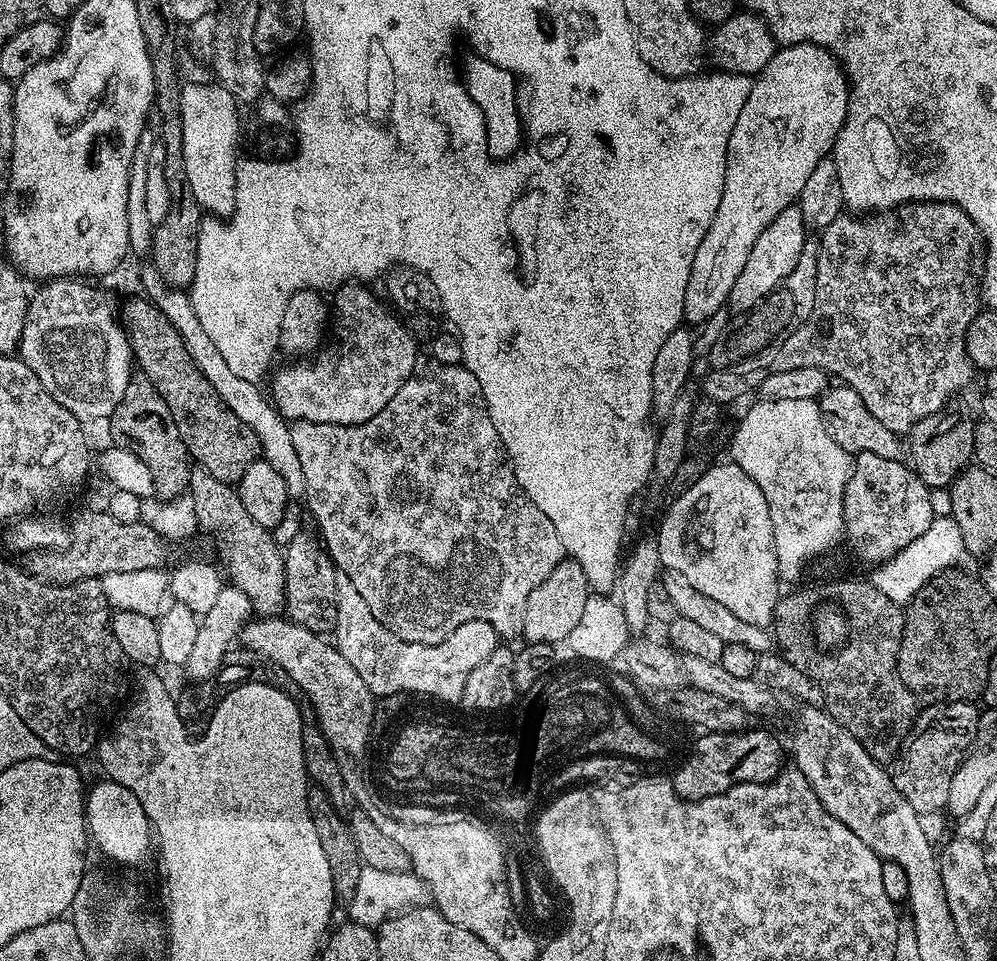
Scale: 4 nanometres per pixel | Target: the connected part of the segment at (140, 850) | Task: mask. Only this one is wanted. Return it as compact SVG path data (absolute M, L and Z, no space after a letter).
M104 778L101 784L96 784L87 789L86 792L86 819L88 822L88 835L91 843L100 847L100 852L108 860L116 864L140 864L148 856L148 851L154 848L154 829L146 818L146 810L142 810L142 802L134 798L126 786L118 782Z

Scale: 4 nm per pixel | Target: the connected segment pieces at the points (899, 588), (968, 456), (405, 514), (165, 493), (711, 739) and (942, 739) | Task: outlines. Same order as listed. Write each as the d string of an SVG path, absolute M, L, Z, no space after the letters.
M937 515L933 519L930 530L922 534L914 544L906 546L897 556L891 556L871 573L872 584L882 595L891 600L912 600L926 582L930 582L939 572L952 570L957 567L960 559L965 559L966 553L962 534L958 526L947 515Z
M949 402L945 404L944 409L935 412L930 418L922 418L922 422L912 427L906 440L906 448L910 453L910 460L912 456L914 471L920 475L920 481L929 490L947 489L974 460L974 419L972 420L966 405L956 403Z
M431 354L421 355L410 378L402 382L402 390L398 390L398 394L394 394L394 398L390 398L390 402L386 402L386 406L378 410L374 418L350 426L297 420L292 424L292 437L302 462L302 474L306 477L304 496L316 519L315 527L322 537L322 543L338 571L354 582L354 590L358 590L366 606L370 606L370 614L374 614L374 618L378 618L378 622L382 622L390 634L406 642L437 644L454 634L462 622L481 620L494 626L497 637L517 637L524 627L530 590L534 590L534 586L542 586L550 570L566 559L566 553L562 538L558 538L558 530L554 530L554 522L550 522L550 518L546 518L546 514L542 514L542 510L530 502L522 486L518 486L518 478L508 460L502 438L498 430L494 430L494 422L490 422L490 410L486 406L486 398L482 398L482 386L478 386L478 378L474 378L468 368L460 364L443 364Z
M133 374L126 386L122 402L118 402L106 427L112 435L111 443L115 447L130 450L138 454L138 458L142 458L142 462L146 464L151 477L154 478L155 495L160 496L161 501L172 500L187 489L190 457L182 442L182 434L178 434L178 426L170 414L170 406L162 402L150 378L146 378L143 374Z
M752 726L728 736L708 736L693 748L688 761L671 777L672 789L684 800L722 794L736 784L771 784L780 772L780 744L764 728Z
M958 704L948 710L932 708L922 716L916 739L905 745L906 762L892 776L896 789L914 807L917 815L927 816L940 810L942 812L947 807L951 779L976 737L980 713L978 706L968 708Z

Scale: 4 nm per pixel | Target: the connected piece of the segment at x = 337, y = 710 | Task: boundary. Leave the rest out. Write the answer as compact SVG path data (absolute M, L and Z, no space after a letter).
M277 614L249 619L238 633L238 640L243 647L262 654L270 662L282 666L302 691L308 693L316 708L320 729L332 749L332 759L339 768L339 779L350 791L359 793L360 759L364 749L365 731L372 722L372 691L358 678L358 670L342 658L335 643L328 644L321 633L306 630L294 621Z

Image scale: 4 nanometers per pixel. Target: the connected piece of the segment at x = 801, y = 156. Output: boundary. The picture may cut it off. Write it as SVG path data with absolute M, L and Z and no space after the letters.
M786 44L777 47L775 56L752 81L750 96L746 98L744 116L738 118L736 136L730 144L728 172L730 181L722 193L722 202L711 223L711 233L702 245L702 254L696 259L696 272L692 272L692 284L688 284L688 301L684 320L689 325L704 324L716 311L728 303L730 289L734 286L750 246L758 242L758 234L786 210L797 203L802 186L810 178L818 162L829 159L834 142L846 122L848 113L848 78L836 60L834 53L817 44Z

